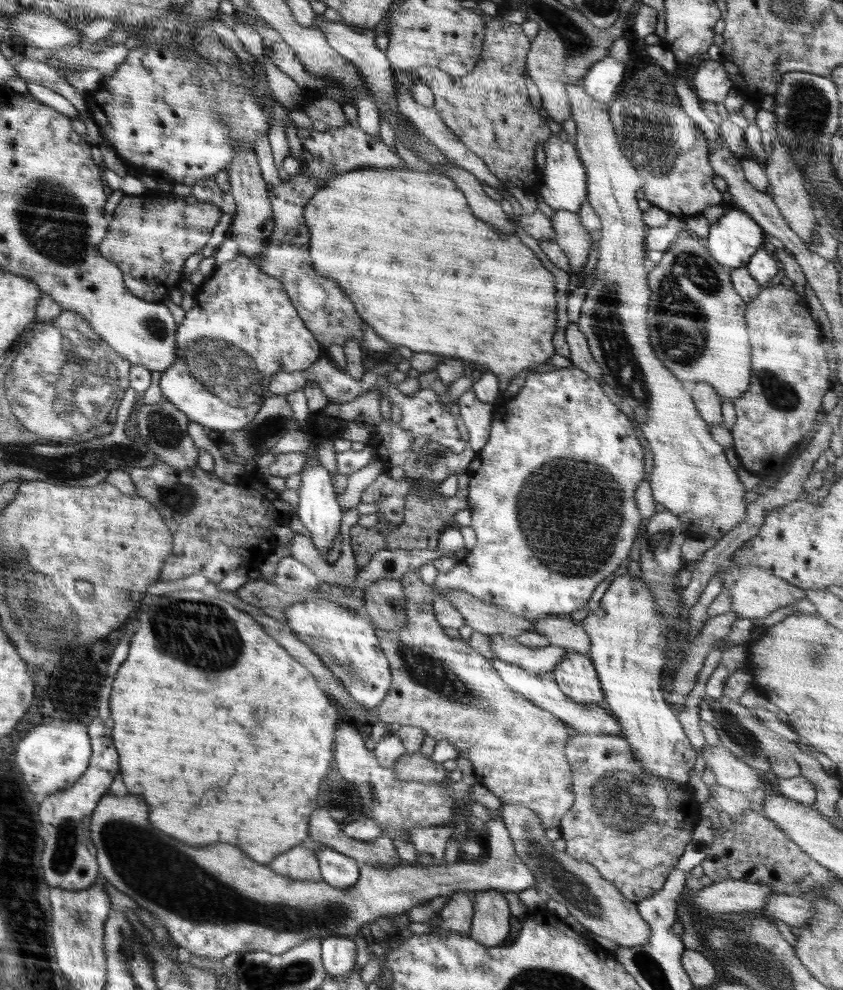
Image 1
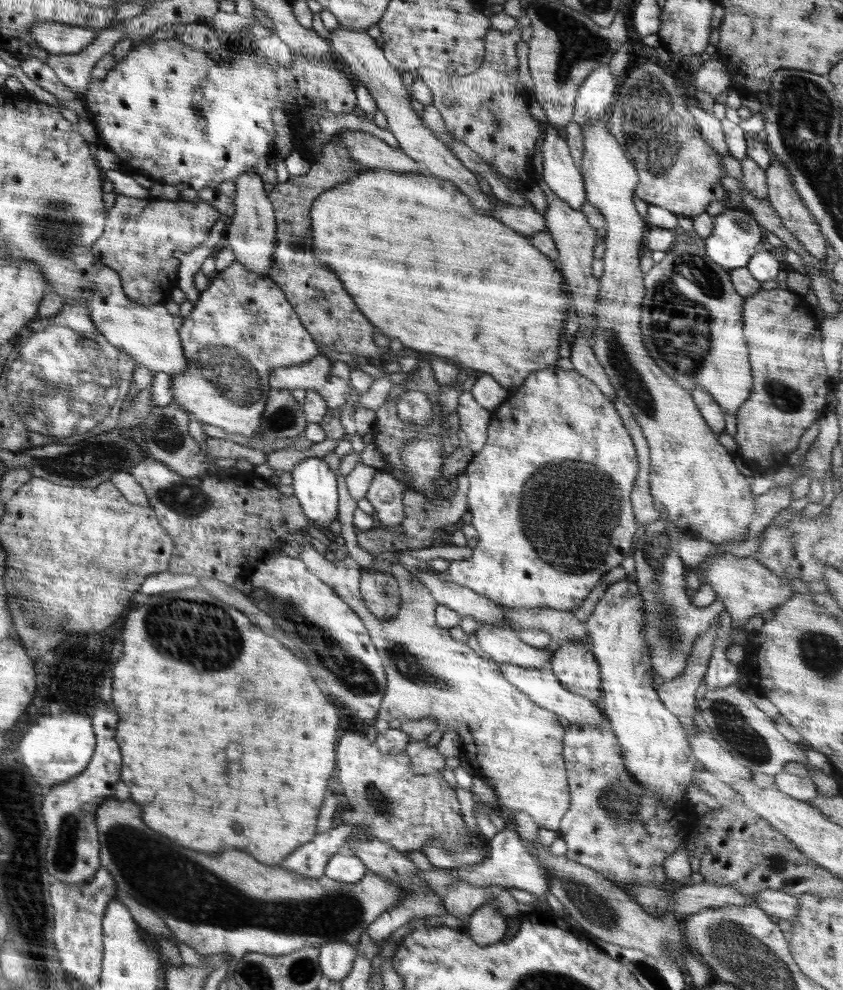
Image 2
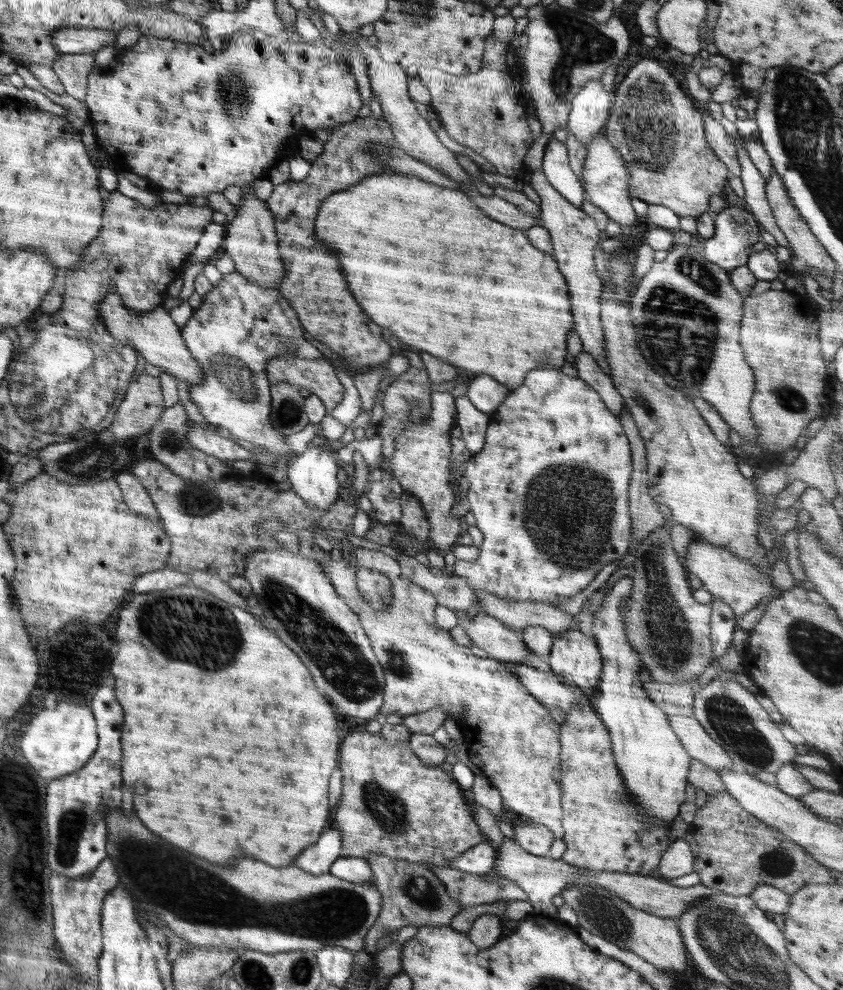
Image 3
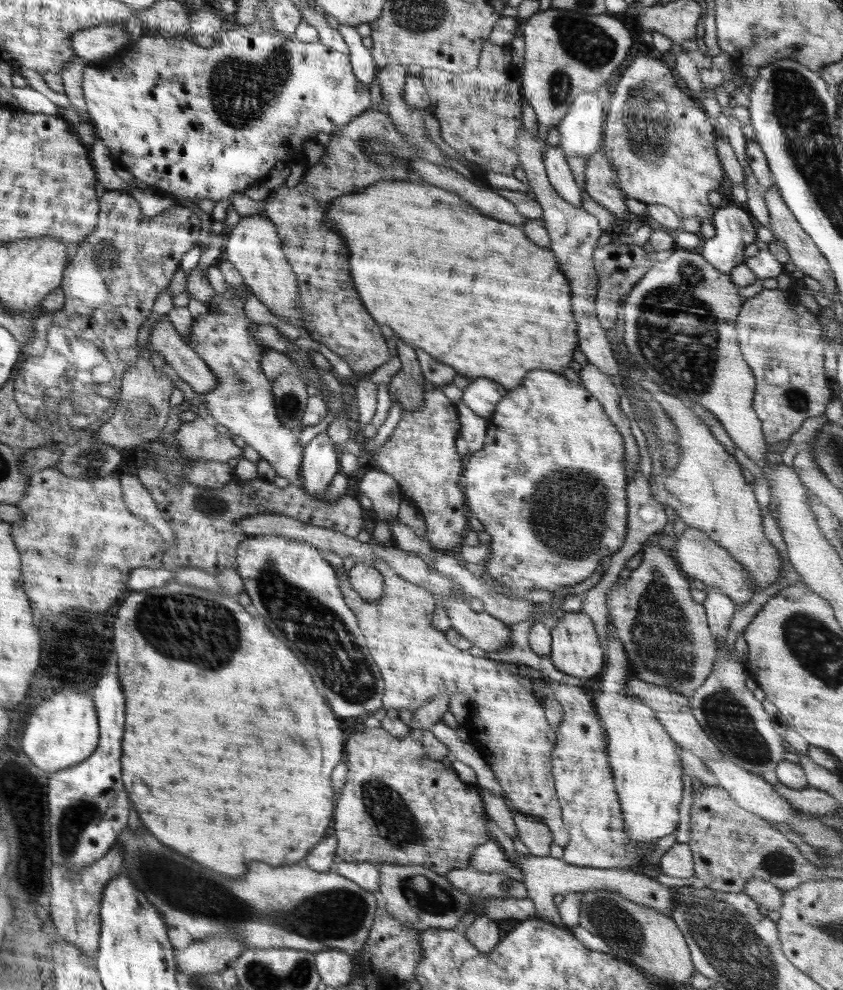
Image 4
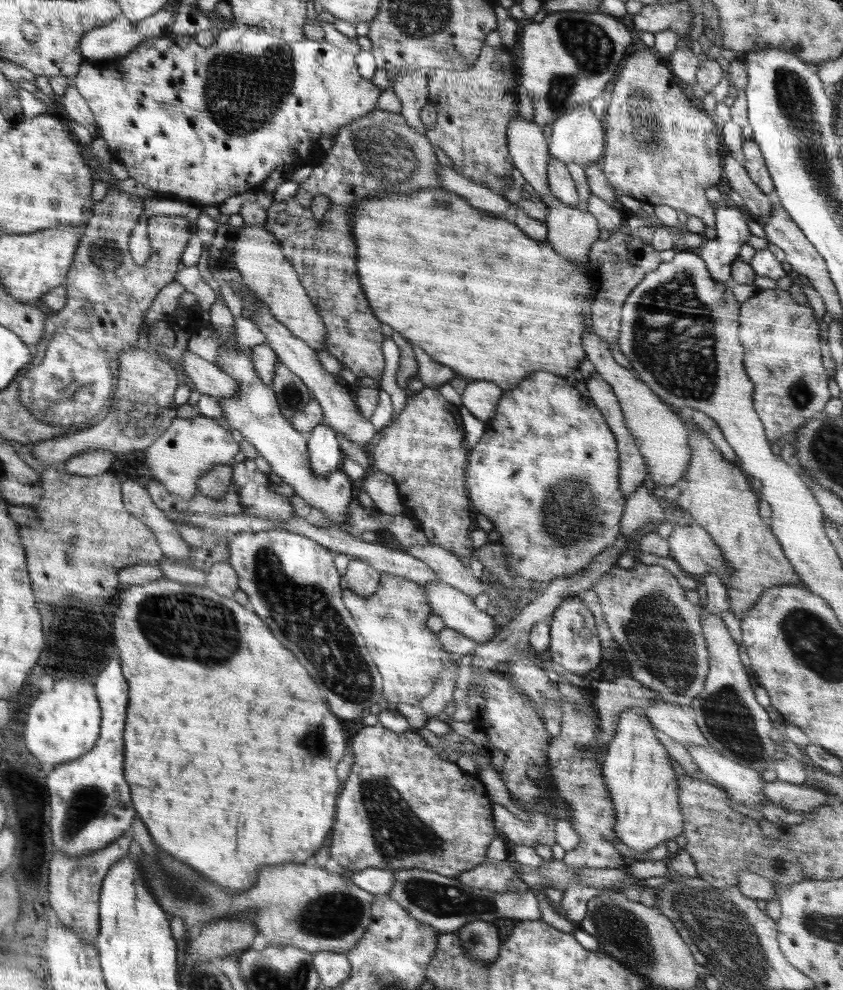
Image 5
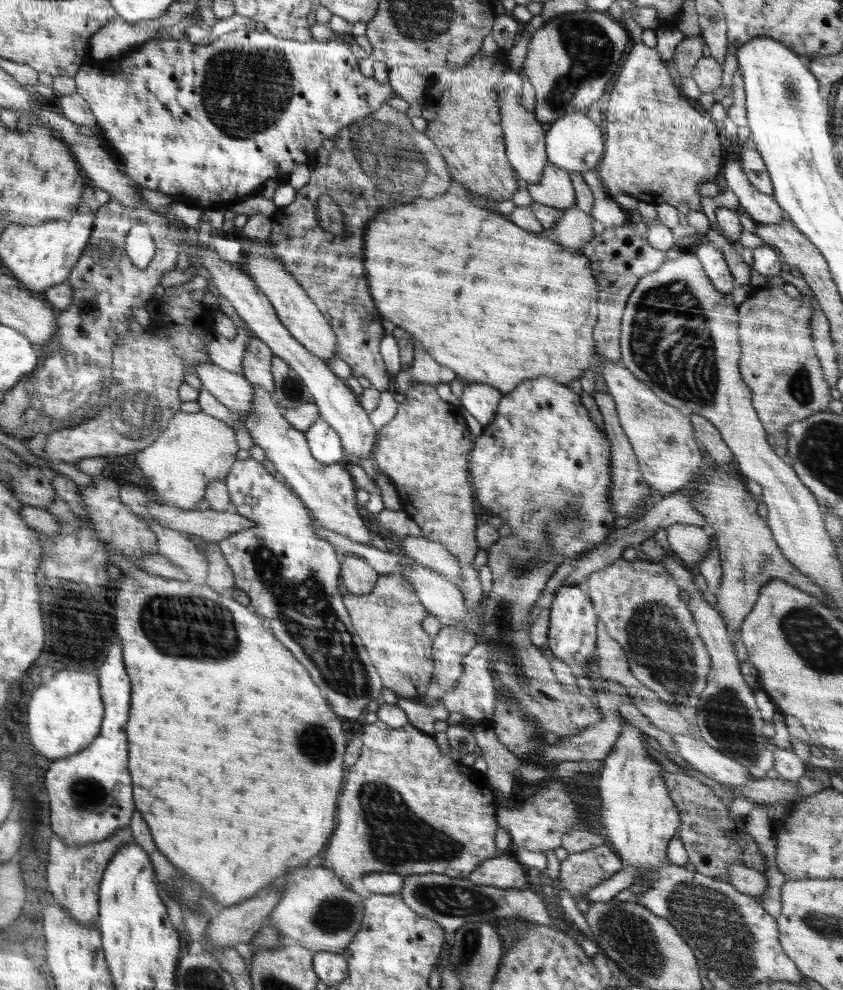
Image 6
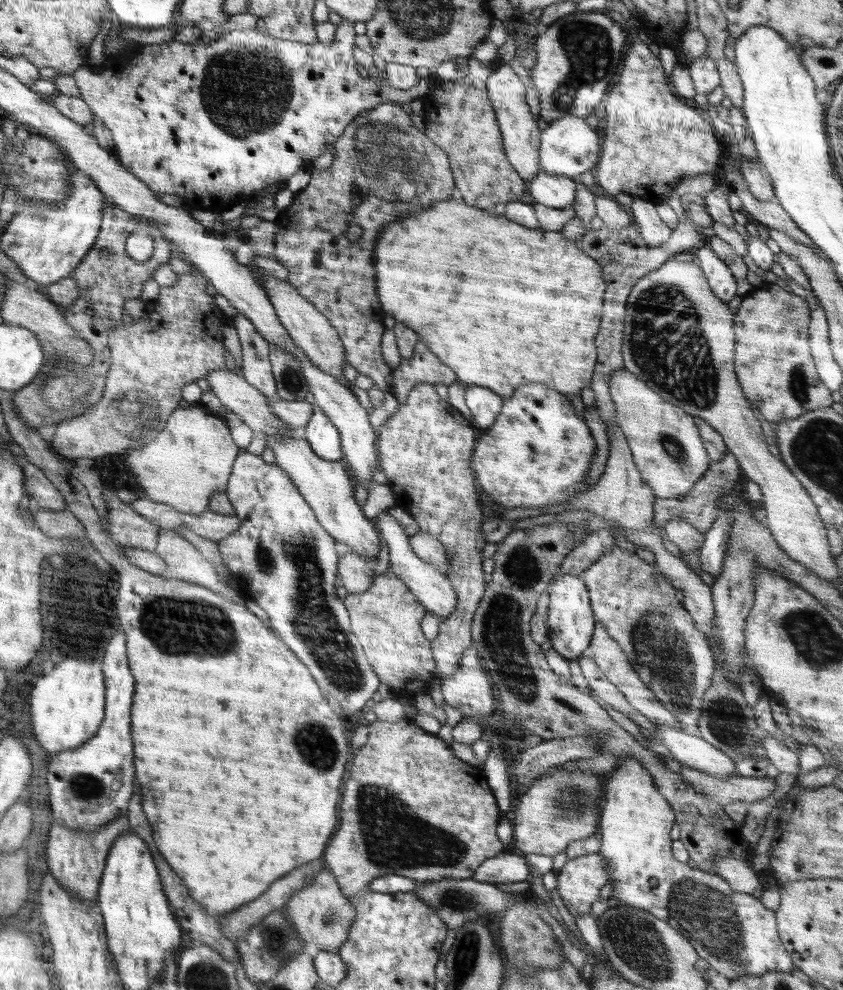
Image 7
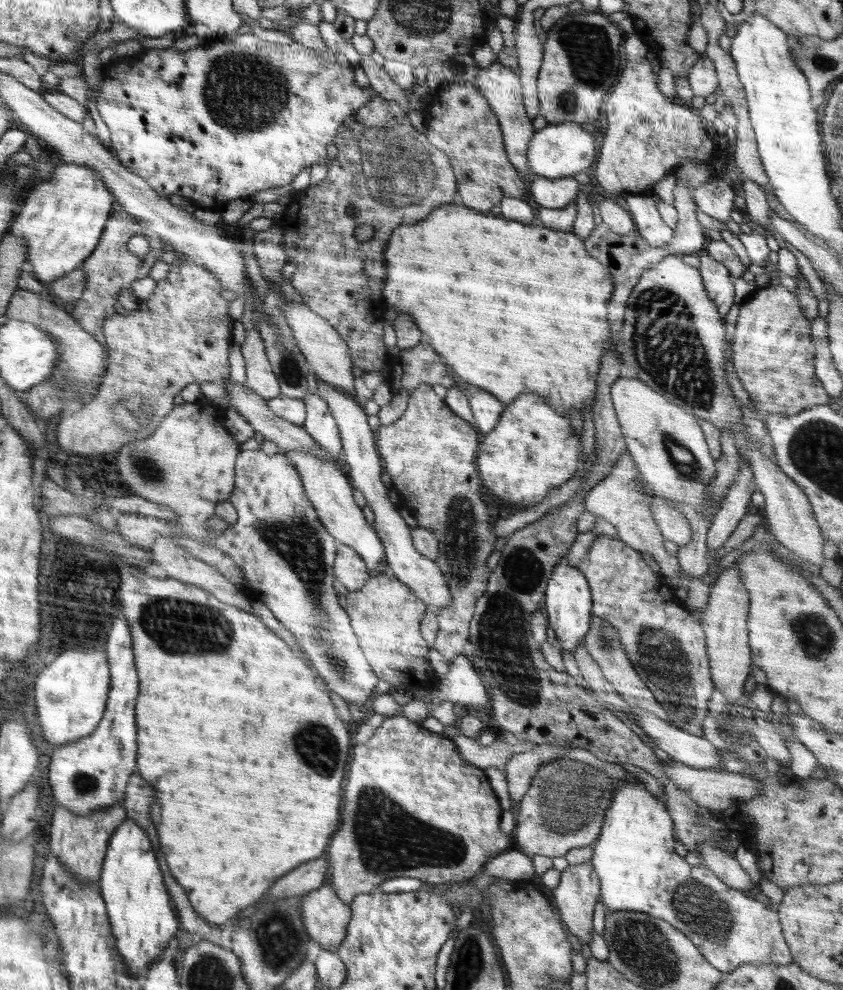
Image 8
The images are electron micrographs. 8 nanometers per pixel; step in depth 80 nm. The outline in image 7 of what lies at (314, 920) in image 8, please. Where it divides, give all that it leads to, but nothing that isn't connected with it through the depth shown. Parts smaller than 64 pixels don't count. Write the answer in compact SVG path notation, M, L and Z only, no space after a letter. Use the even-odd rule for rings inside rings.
M328 868L319 870L313 879L303 887L300 887L288 900L283 915L293 926L297 935L306 942L314 942L324 951L335 952L346 942L352 924L357 914L354 898L345 897L340 890L336 877Z

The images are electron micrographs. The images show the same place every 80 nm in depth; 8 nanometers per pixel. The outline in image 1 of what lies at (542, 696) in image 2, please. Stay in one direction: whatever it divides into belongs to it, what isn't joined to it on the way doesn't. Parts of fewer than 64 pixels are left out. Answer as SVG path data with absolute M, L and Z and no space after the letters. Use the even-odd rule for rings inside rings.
M494 656L490 662L504 683L509 684L516 692L521 693L528 701L536 704L539 708L548 710L551 714L554 714L554 716L574 728L577 732L585 732L590 735L600 733L620 734L621 726L618 724L618 721L608 713L608 710L603 704L586 704L572 701L572 699L566 697L559 689L553 673L528 674L528 672L520 668L520 666L500 660L500 658L496 658L496 656Z

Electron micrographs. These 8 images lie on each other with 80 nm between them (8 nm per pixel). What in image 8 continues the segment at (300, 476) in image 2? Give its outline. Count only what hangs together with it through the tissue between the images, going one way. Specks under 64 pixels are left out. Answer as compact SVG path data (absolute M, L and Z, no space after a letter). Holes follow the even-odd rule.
M318 393L305 394L306 416L303 427L310 436L322 446L328 456L342 455L339 428L330 414L326 401Z

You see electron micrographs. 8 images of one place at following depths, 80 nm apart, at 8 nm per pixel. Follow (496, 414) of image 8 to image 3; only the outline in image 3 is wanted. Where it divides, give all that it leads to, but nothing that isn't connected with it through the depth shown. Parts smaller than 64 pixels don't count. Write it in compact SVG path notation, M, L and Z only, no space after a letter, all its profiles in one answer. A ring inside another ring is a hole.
M478 376L468 382L462 392L475 407L486 414L493 413L509 396L509 389L490 376Z

